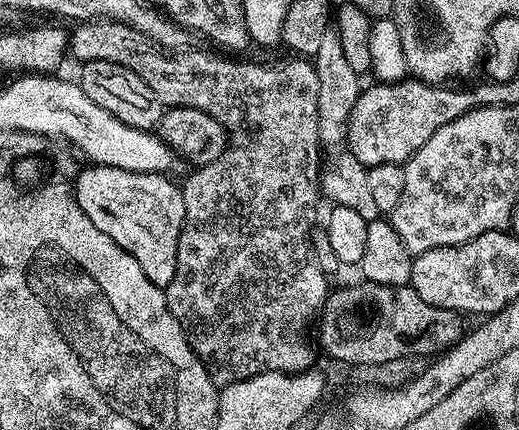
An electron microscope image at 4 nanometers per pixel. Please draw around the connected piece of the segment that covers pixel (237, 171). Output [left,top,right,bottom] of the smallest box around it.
[68,20,328,386]

